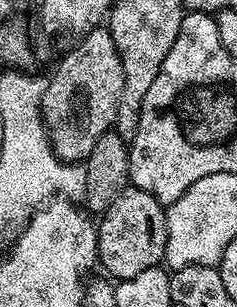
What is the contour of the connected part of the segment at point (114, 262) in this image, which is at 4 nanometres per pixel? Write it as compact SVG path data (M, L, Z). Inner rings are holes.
M125 188L107 210L100 213L97 224L97 258L100 267L110 272L114 281L135 278L143 270L158 267L164 261L167 246L166 209L147 190Z

